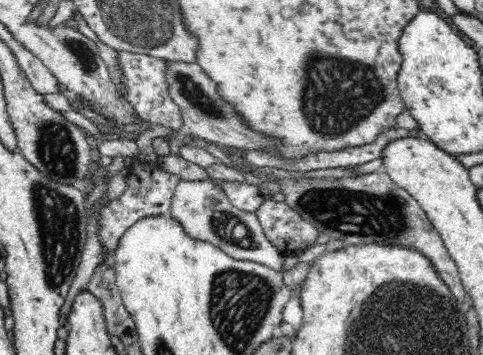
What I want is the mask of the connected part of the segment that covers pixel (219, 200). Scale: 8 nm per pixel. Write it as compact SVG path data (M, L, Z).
M182 179L176 186L171 210L170 216L178 219L192 239L214 243L214 246L236 260L259 262L277 271L284 266L285 256L266 238L256 214L236 210L222 184L216 180Z

